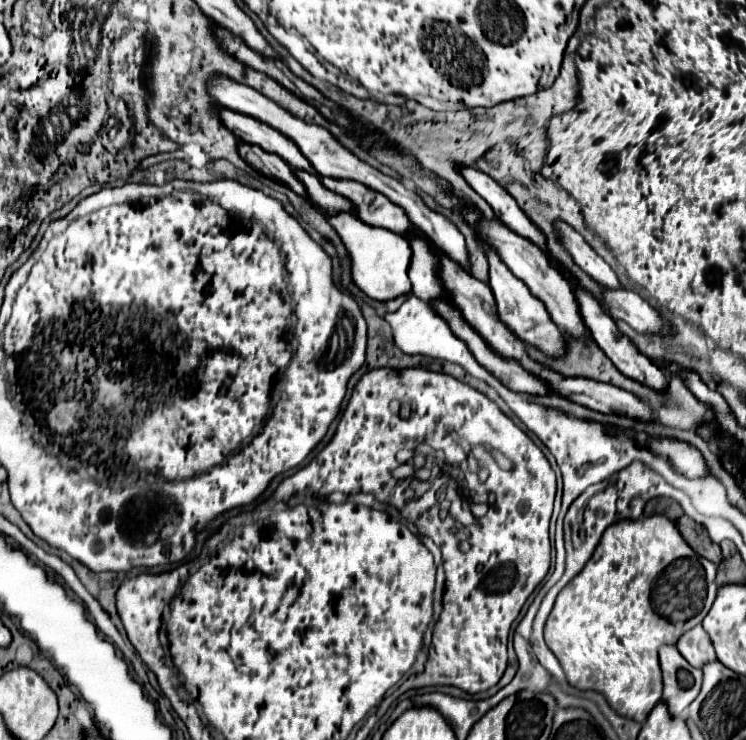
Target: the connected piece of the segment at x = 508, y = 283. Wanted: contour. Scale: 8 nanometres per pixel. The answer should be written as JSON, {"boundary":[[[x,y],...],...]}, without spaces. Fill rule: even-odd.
{"boundary":[[[481,244],[481,248],[485,250],[485,256],[489,260],[489,286],[493,290],[493,296],[497,300],[497,310],[499,310],[499,318],[527,344],[539,346],[543,352],[547,352],[549,356],[561,356],[563,354],[563,336],[559,332],[559,328],[553,324],[551,316],[547,316],[547,310],[543,308],[541,300],[535,300],[531,296],[531,292],[527,292],[527,286],[515,278],[511,274],[511,270],[503,264],[503,260],[499,260],[499,254],[495,252],[495,248],[491,248],[489,244]]]}

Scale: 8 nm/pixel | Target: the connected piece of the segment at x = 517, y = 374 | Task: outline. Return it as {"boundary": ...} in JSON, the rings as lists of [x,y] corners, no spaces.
{"boundary":[[[433,302],[431,304],[433,310],[445,318],[451,326],[451,330],[455,332],[455,336],[459,336],[469,350],[473,352],[473,356],[479,360],[479,364],[483,364],[495,378],[499,378],[507,388],[511,388],[513,392],[527,392],[527,394],[549,394],[549,388],[545,386],[545,382],[541,382],[539,378],[531,376],[529,372],[525,372],[521,368],[521,364],[517,364],[515,360],[505,360],[501,356],[497,356],[487,344],[485,340],[461,318],[461,314],[457,310],[453,310],[451,306],[447,306],[445,302]]]}

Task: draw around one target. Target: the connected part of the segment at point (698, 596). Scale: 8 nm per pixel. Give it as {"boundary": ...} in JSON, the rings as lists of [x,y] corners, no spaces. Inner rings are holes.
{"boundary":[[[653,515],[645,520],[617,520],[615,524],[611,524],[611,528],[607,528],[607,532],[603,532],[601,542],[597,544],[597,548],[595,548],[591,560],[585,564],[583,572],[579,572],[579,576],[575,576],[575,580],[571,580],[559,592],[555,606],[553,606],[553,610],[547,618],[547,624],[545,624],[545,642],[553,650],[553,654],[559,658],[571,686],[575,686],[579,690],[597,690],[597,692],[605,694],[605,698],[619,712],[619,716],[627,716],[627,718],[633,718],[643,724],[663,694],[663,678],[661,678],[661,668],[659,668],[659,646],[661,644],[677,644],[677,640],[687,630],[691,630],[695,624],[703,622],[703,618],[711,610],[711,604],[715,602],[715,596],[719,590],[715,584],[715,574],[717,574],[717,566],[711,560],[701,558],[695,550],[691,550],[691,546],[677,532],[675,524],[671,520],[667,520],[665,516]]]}

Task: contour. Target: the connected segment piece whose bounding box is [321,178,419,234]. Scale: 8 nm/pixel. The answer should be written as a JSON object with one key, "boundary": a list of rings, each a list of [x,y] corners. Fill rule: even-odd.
{"boundary":[[[321,178],[323,184],[349,198],[355,204],[355,214],[371,226],[379,226],[385,230],[391,230],[395,234],[405,234],[405,232],[419,232],[409,220],[407,214],[395,206],[387,196],[381,192],[375,192],[359,182],[353,180],[333,180],[333,178]]]}

